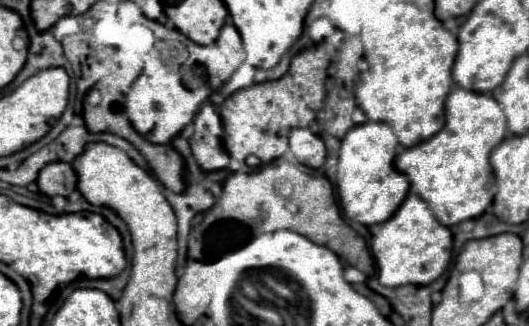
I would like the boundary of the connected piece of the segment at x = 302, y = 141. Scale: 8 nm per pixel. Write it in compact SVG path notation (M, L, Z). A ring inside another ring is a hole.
M310 129L290 131L290 151L302 165L308 165L312 169L322 167L326 159L324 141L318 135L314 135Z

